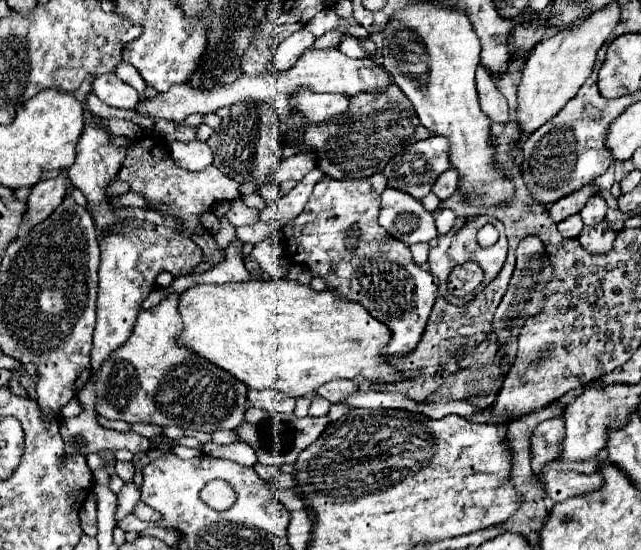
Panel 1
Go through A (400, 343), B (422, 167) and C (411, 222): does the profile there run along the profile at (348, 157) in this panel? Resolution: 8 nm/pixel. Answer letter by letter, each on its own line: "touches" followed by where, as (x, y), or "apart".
A: touches (352, 177)
B: touches (402, 148)
C: apart

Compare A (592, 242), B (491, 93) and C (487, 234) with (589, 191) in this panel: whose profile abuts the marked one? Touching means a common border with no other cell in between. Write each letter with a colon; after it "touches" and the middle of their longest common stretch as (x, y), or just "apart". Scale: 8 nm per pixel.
A: apart
B: apart
C: apart

